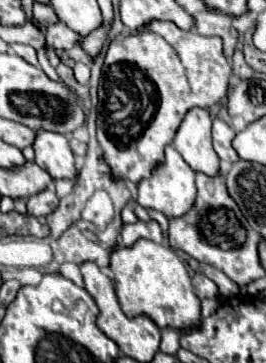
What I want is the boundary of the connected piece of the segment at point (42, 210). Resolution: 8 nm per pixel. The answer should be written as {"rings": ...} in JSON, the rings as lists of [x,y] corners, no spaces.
{"rings":[[[51,183],[45,191],[27,199],[27,213],[33,217],[47,217],[57,207],[59,199],[55,195],[55,185]]]}

